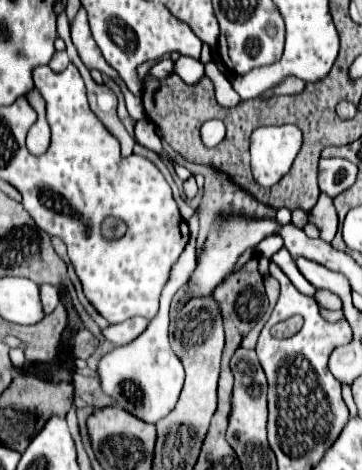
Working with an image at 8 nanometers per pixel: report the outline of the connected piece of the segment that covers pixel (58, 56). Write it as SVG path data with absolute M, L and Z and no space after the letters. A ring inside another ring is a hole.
M59 51L59 53L55 53L53 57L51 57L51 61L49 61L49 67L53 69L53 71L63 71L65 67L69 65L69 57L67 57L67 53L65 51Z

